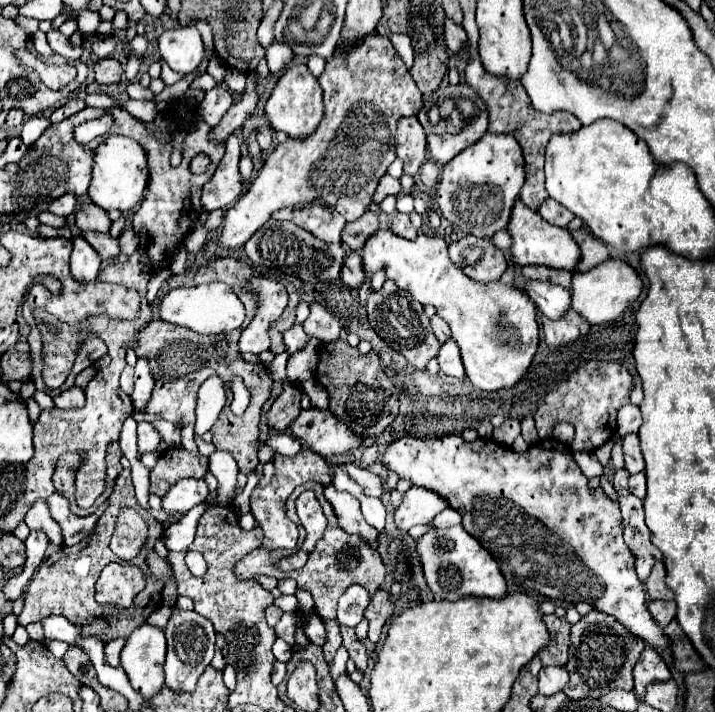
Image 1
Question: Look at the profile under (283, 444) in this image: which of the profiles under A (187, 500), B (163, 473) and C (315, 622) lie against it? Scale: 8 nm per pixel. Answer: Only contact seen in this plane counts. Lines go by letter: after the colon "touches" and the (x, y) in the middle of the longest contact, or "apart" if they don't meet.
A: apart
B: apart
C: apart

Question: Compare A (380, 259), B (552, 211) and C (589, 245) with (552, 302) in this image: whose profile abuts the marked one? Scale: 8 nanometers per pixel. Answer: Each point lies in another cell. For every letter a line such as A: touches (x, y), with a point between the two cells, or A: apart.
A: touches (530, 299)
B: apart
C: apart

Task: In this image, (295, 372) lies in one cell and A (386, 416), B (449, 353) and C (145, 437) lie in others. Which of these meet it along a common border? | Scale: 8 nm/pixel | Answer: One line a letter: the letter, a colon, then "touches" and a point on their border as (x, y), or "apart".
A: touches (318, 361)
B: apart
C: apart

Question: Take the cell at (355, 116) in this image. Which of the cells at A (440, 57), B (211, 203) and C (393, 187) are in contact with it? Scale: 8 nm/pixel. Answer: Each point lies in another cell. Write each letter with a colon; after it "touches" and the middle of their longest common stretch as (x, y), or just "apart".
A: touches (416, 84)
B: touches (238, 198)
C: touches (376, 187)

